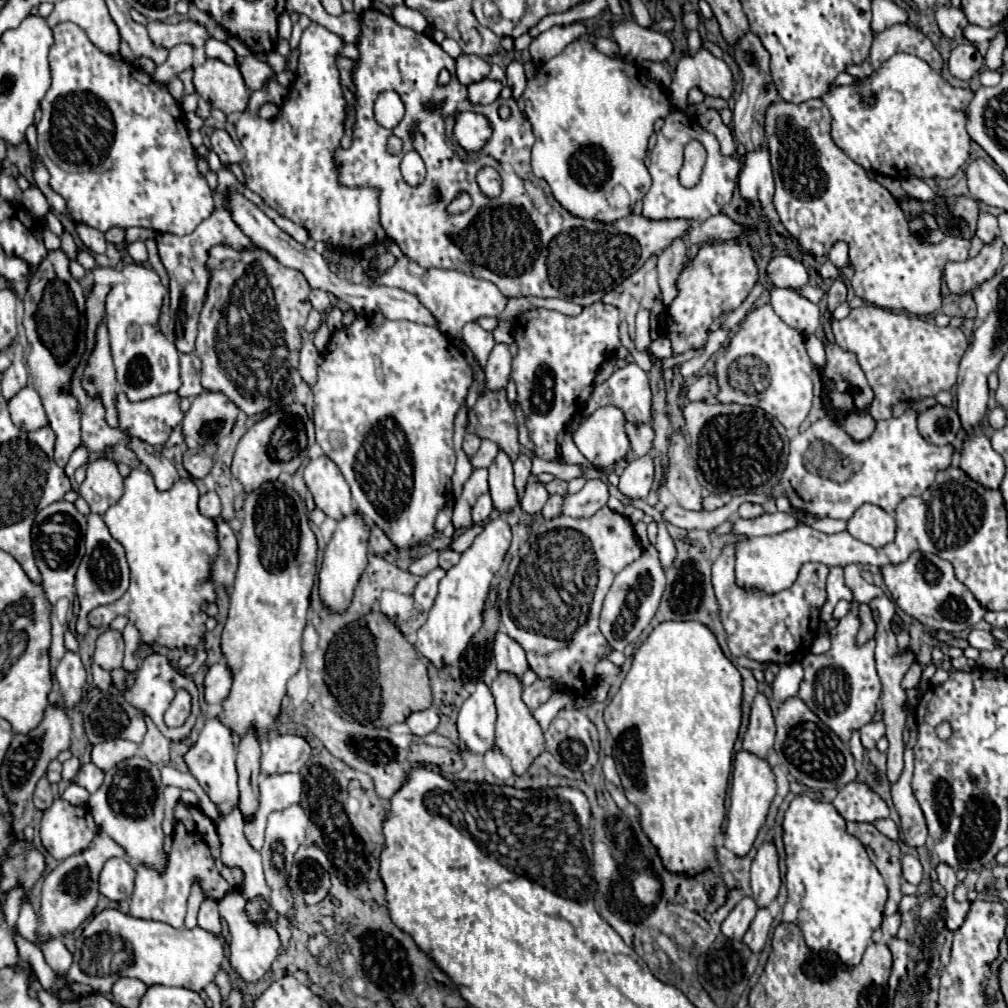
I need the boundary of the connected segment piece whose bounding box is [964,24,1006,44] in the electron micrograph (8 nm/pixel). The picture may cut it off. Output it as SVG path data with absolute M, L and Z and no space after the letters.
M968 24L968 28L964 28L964 38L966 38L968 42L972 42L972 44L976 44L976 42L986 42L986 40L990 40L998 30L1004 30L1004 28L1006 28L1006 24L992 26L992 28L988 28L988 30L984 30L984 28L980 28L980 26L974 26L974 24Z

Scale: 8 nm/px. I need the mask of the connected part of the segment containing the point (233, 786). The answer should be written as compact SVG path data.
M210 718L204 724L204 728L200 730L198 740L184 754L184 762L190 770L190 774L204 788L208 798L216 804L218 818L214 818L212 822L218 826L220 818L230 814L238 806L238 784L236 784L238 772L236 772L236 738L234 738L234 734L218 718Z

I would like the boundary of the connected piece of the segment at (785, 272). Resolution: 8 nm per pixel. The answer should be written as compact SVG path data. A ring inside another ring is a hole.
M776 256L768 262L766 268L768 278L778 288L800 288L808 284L808 272L802 262L790 258L790 256Z

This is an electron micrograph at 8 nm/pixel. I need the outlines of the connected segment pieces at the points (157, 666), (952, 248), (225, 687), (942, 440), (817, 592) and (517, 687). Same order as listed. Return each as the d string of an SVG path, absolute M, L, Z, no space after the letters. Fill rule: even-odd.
M150 654L150 656L146 656L146 660L142 662L142 666L140 666L140 670L138 670L138 676L136 676L132 688L130 688L124 696L126 696L126 700L128 700L132 706L136 706L138 710L144 710L144 712L154 720L154 724L160 728L160 732L162 732L166 738L170 738L170 740L184 740L184 738L190 734L190 730L192 730L192 726L194 726L194 722L196 722L196 716L198 716L198 712L200 712L200 706L198 706L200 694L198 694L198 690L196 690L196 684L194 684L188 676L184 676L182 672L178 672L176 668L172 668L172 666L168 664L168 660L166 660L164 656L160 656L160 654ZM180 688L184 688L184 690L190 692L190 696L192 696L192 710L190 710L190 716L186 718L186 722L184 722L182 726L170 728L170 726L164 724L164 712L168 710L168 706L172 704L172 700L174 700L174 696L176 696L176 692L178 692Z
M780 100L766 108L764 134L776 182L774 208L780 216L780 222L790 232L790 236L796 238L798 244L812 256L824 256L832 244L846 242L850 262L856 270L852 288L854 294L864 302L886 310L904 310L916 316L938 312L942 306L944 266L948 262L966 260L970 242L964 238L946 236L938 244L928 244L924 238L914 234L896 198L834 144L830 138L830 118L832 116L822 100L808 100L802 104Z
M224 662L210 666L204 678L204 700L208 702L208 706L220 706L230 692L230 684L232 684L232 674Z
M936 404L918 416L918 430L930 444L944 446L952 444L960 432L960 418L954 408L944 408Z
M730 546L722 548L720 558L712 566L712 584L714 592L720 604L720 620L726 630L726 640L732 656L746 656L750 660L756 660L760 664L792 664L800 662L806 652L810 652L810 646L818 634L818 624L820 624L820 608L826 602L826 576L828 576L828 566L808 562L802 566L796 584L792 588L786 588L784 592L778 592L778 596L768 596L766 592L760 590L746 590L736 584L735 576L735 550Z
M498 674L498 678L490 686L492 696L496 700L496 710L498 710L498 722L495 726L495 744L500 748L500 752L510 758L514 774L522 776L528 772L532 762L544 752L544 736L540 730L540 724L534 720L532 712L526 708L522 702L522 682L516 676L510 674Z

